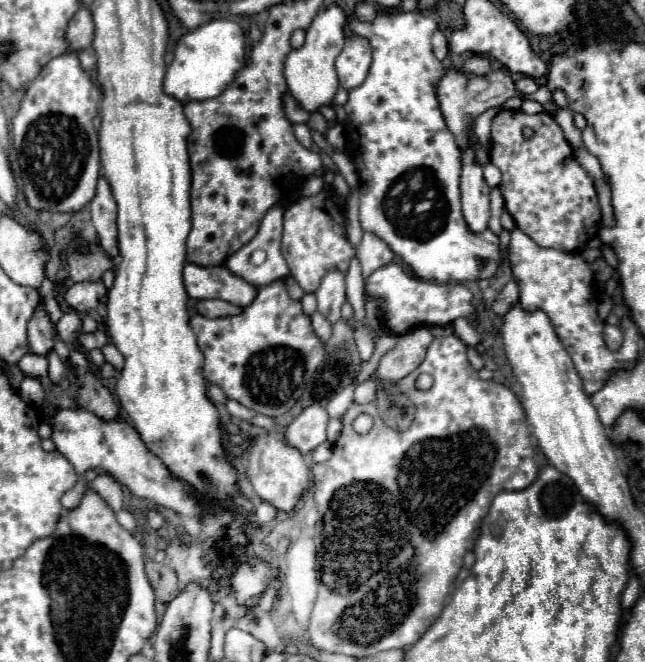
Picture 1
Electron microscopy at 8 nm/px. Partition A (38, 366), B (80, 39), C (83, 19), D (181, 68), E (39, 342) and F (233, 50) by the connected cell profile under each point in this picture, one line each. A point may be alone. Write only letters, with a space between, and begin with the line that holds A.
A
B C
D F
E

